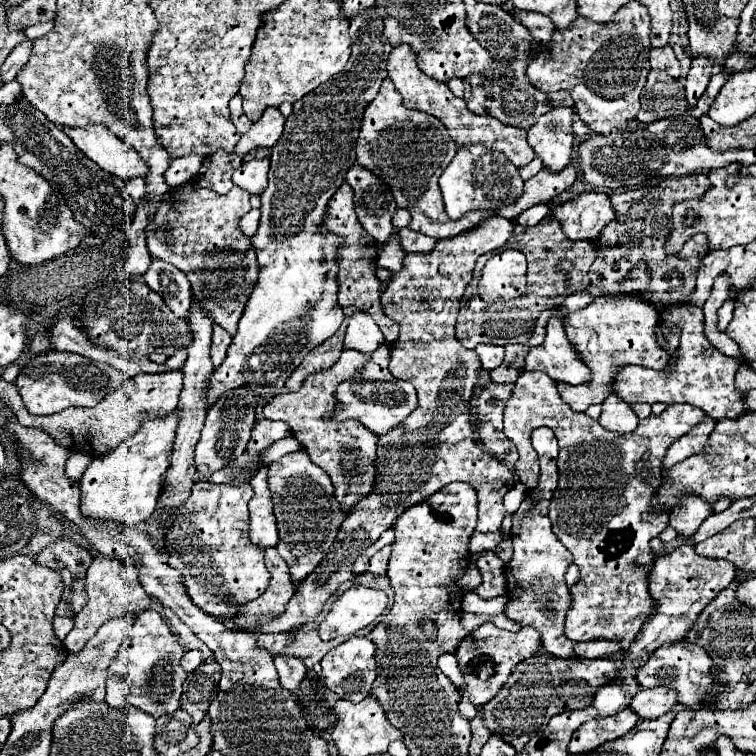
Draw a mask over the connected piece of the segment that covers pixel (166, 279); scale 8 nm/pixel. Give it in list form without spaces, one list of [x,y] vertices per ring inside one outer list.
[[[155,260],[143,278],[153,292],[163,296],[167,306],[177,316],[185,318],[189,314],[189,306],[193,302],[193,292],[187,282],[187,276],[181,270],[175,270],[167,262]]]

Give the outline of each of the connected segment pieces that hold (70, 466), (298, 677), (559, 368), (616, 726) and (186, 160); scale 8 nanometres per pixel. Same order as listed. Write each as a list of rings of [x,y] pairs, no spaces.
[[[73,450],[71,456],[69,456],[69,460],[67,460],[67,464],[65,464],[67,476],[69,476],[71,480],[79,480],[79,478],[83,476],[83,470],[89,466],[91,460],[93,460],[93,458],[91,458],[89,454],[83,454],[83,452],[79,452],[79,450]]]
[[[277,656],[275,658],[275,668],[279,672],[279,682],[283,688],[291,690],[293,694],[299,694],[301,682],[305,680],[307,668],[299,658],[293,656]]]
[[[559,308],[553,310],[553,316],[547,322],[545,342],[529,350],[525,358],[525,370],[545,372],[553,380],[573,386],[591,382],[591,368],[579,358],[579,354],[565,336],[563,314]]]
[[[631,706],[627,710],[621,710],[615,716],[593,718],[593,720],[585,722],[579,730],[575,730],[575,734],[569,742],[569,754],[591,752],[599,744],[627,734],[637,722],[639,722],[639,716],[631,710]]]
[[[187,154],[183,158],[171,158],[169,168],[165,170],[163,178],[165,178],[165,182],[169,186],[181,186],[183,182],[187,182],[187,180],[197,176],[201,164],[203,164],[201,154]]]

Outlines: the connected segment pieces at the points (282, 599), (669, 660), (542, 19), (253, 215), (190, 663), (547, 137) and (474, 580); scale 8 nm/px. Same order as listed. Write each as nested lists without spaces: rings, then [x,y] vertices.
[[[265,548],[265,564],[271,572],[271,582],[259,598],[247,602],[247,606],[241,606],[241,612],[233,622],[233,630],[251,628],[281,614],[285,610],[287,600],[295,594],[287,564],[275,548]]]
[[[687,640],[683,642],[673,642],[671,646],[659,646],[651,658],[639,666],[637,670],[637,680],[643,688],[653,688],[653,686],[671,686],[679,694],[679,702],[689,706],[689,708],[699,708],[699,702],[703,702],[703,696],[711,690],[721,690],[713,682],[711,674],[711,658],[703,648],[697,644],[691,644]]]
[[[511,1],[502,4],[501,7],[512,14],[521,24],[527,26],[531,34],[533,34],[533,38],[541,46],[545,46],[551,40],[551,34],[555,34],[555,30],[557,30],[555,24],[547,16],[539,13],[526,12],[524,10],[516,10]]]
[[[249,210],[249,214],[245,214],[241,218],[241,226],[243,226],[243,230],[247,230],[249,236],[255,234],[257,224],[259,224],[259,210]]]
[[[187,650],[185,654],[183,654],[183,658],[181,658],[181,668],[185,670],[185,672],[193,672],[199,664],[201,664],[201,652],[199,650]]]
[[[555,108],[543,114],[529,130],[527,130],[527,140],[535,154],[543,160],[543,164],[549,170],[563,170],[571,162],[571,152],[573,152],[573,140],[575,134],[571,130],[573,122],[573,108]]]
[[[471,562],[471,564],[467,566],[467,570],[463,572],[463,576],[457,578],[457,586],[459,586],[461,590],[475,590],[479,584],[481,584],[481,572],[479,572],[477,564]]]

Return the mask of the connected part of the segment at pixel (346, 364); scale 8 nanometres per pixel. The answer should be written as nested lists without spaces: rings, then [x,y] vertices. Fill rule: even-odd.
[[[343,350],[335,366],[321,370],[319,374],[309,374],[307,382],[297,392],[285,392],[269,402],[263,408],[263,416],[269,420],[287,422],[293,430],[293,436],[307,450],[311,462],[321,466],[335,488],[335,498],[339,500],[339,508],[345,510],[345,516],[351,514],[355,502],[371,494],[371,486],[375,486],[375,450],[377,450],[377,434],[371,434],[361,422],[343,420],[335,422],[331,418],[335,410],[335,390],[339,382],[353,378],[363,370],[363,366],[371,360],[371,354],[363,354],[359,350]],[[363,438],[363,442],[359,442]]]

